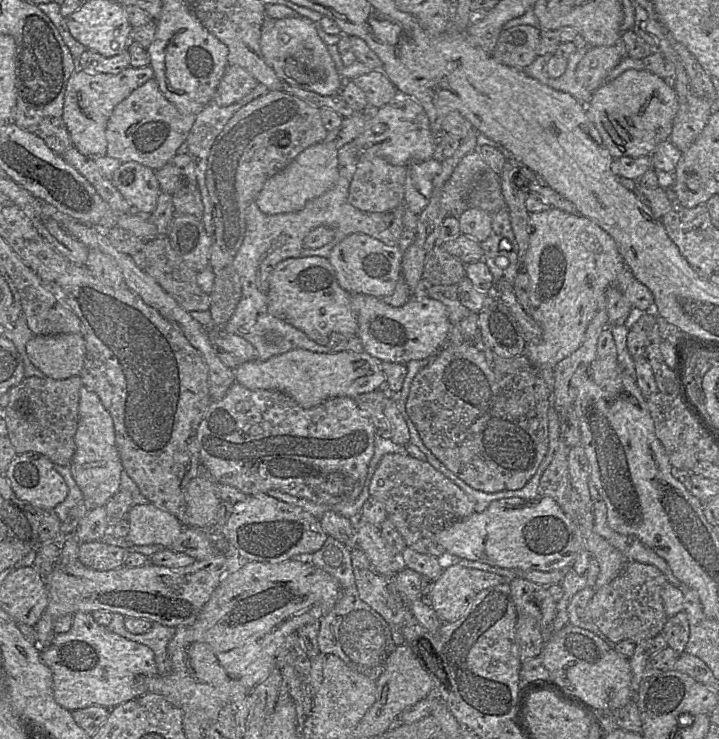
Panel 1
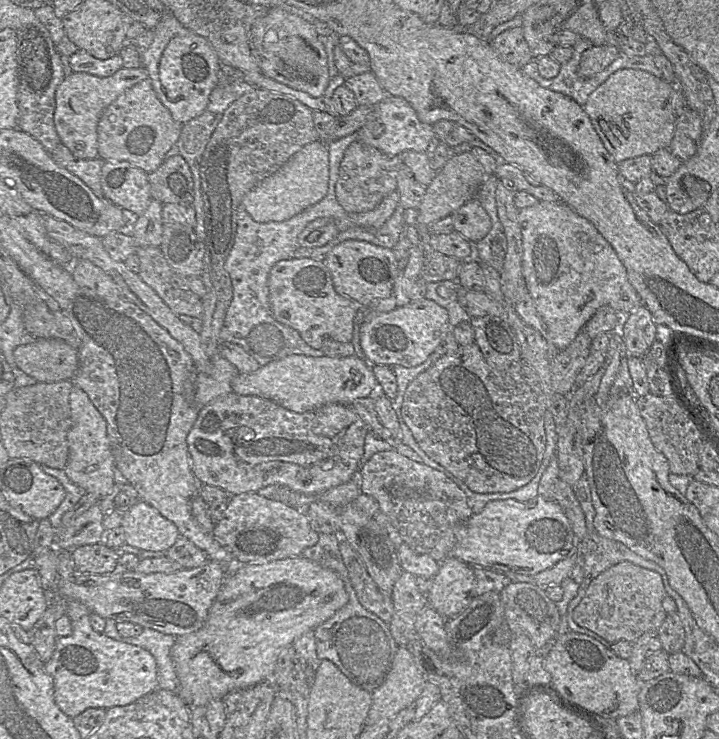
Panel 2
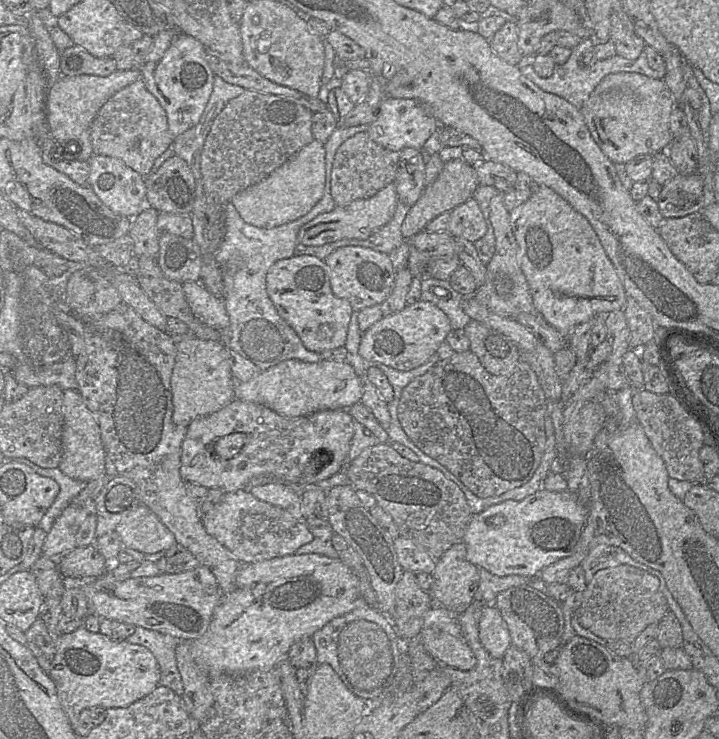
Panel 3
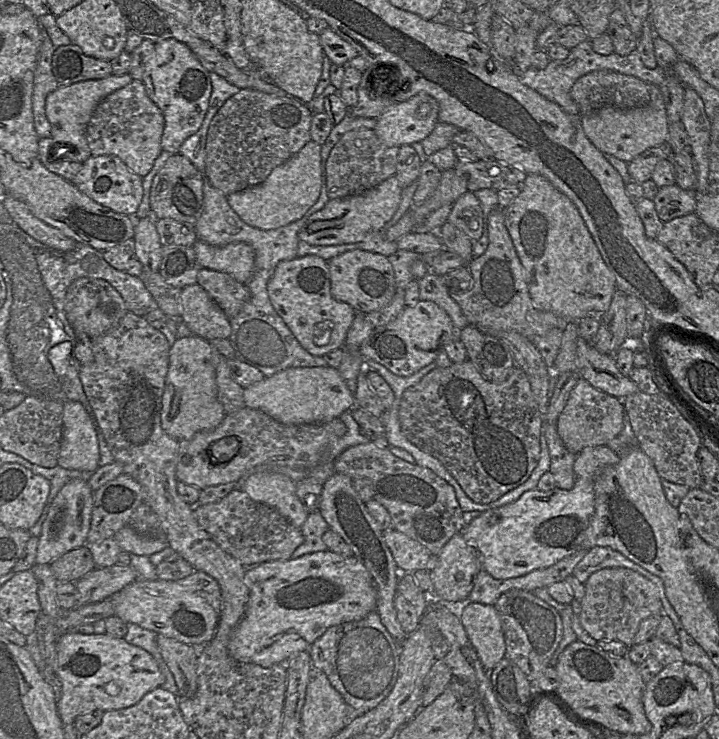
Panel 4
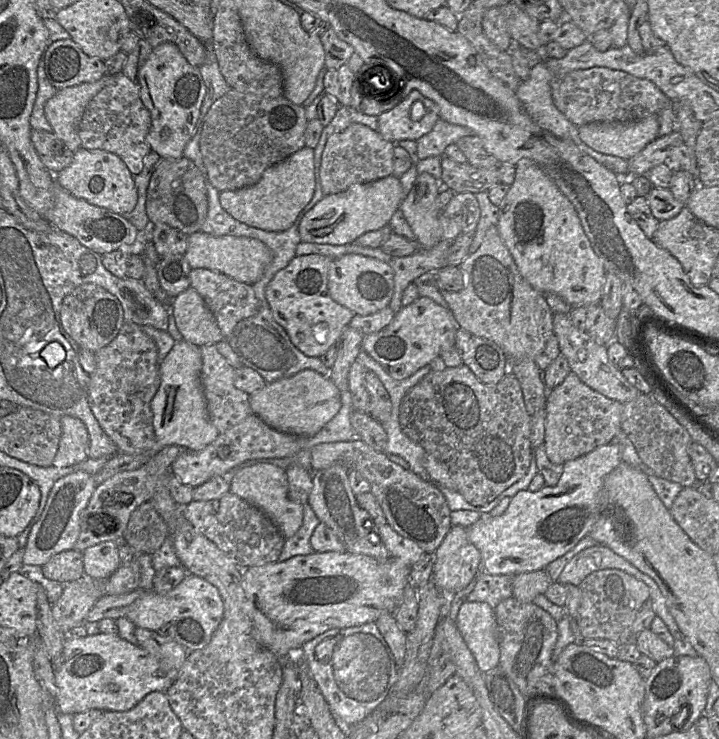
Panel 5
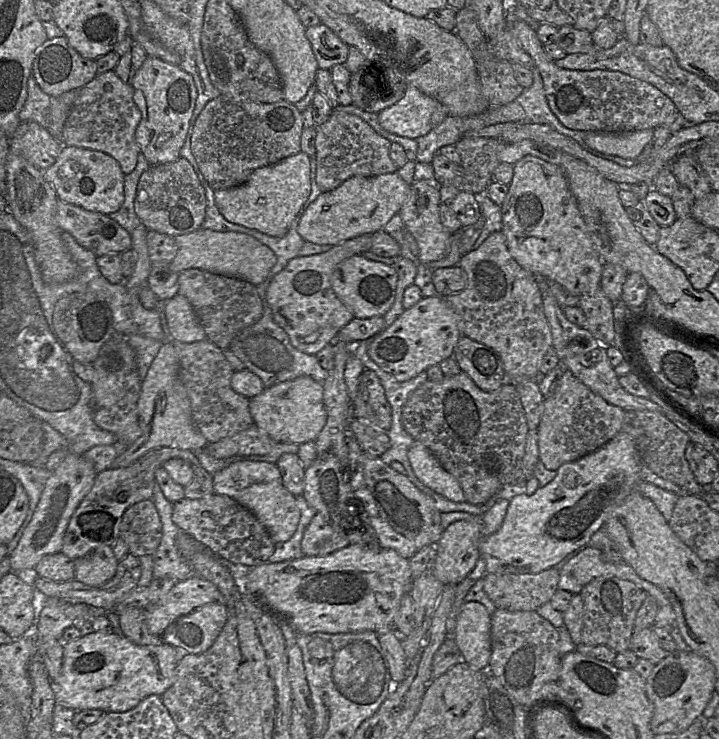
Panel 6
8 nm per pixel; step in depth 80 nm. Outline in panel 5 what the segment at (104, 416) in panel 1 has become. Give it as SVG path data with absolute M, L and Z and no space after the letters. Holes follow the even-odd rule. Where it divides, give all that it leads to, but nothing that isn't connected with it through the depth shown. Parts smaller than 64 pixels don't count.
M73 416L61 417L61 437L52 466L73 466L89 458L89 436L84 423Z

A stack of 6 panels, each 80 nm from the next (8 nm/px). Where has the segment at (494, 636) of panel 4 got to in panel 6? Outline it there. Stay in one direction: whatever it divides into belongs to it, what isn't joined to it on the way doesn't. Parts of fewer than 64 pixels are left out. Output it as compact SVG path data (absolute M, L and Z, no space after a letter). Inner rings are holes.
M465 602L457 615L453 638L462 660L475 670L487 671L491 656L491 615L479 602Z

